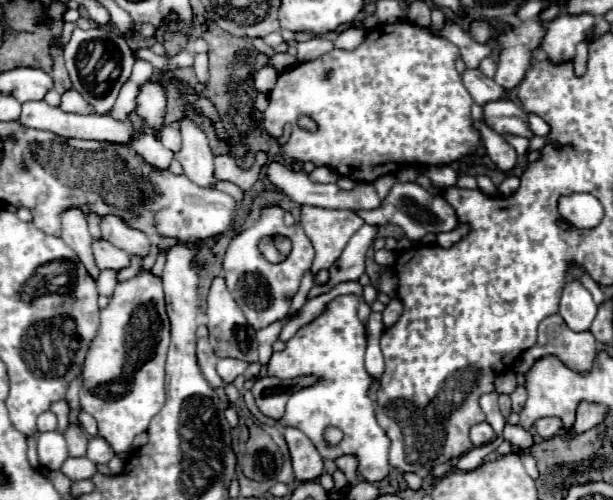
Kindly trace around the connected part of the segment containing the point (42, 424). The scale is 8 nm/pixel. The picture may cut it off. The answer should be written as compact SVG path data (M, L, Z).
M42 412L38 416L38 432L48 432L56 430L56 416L52 412Z

